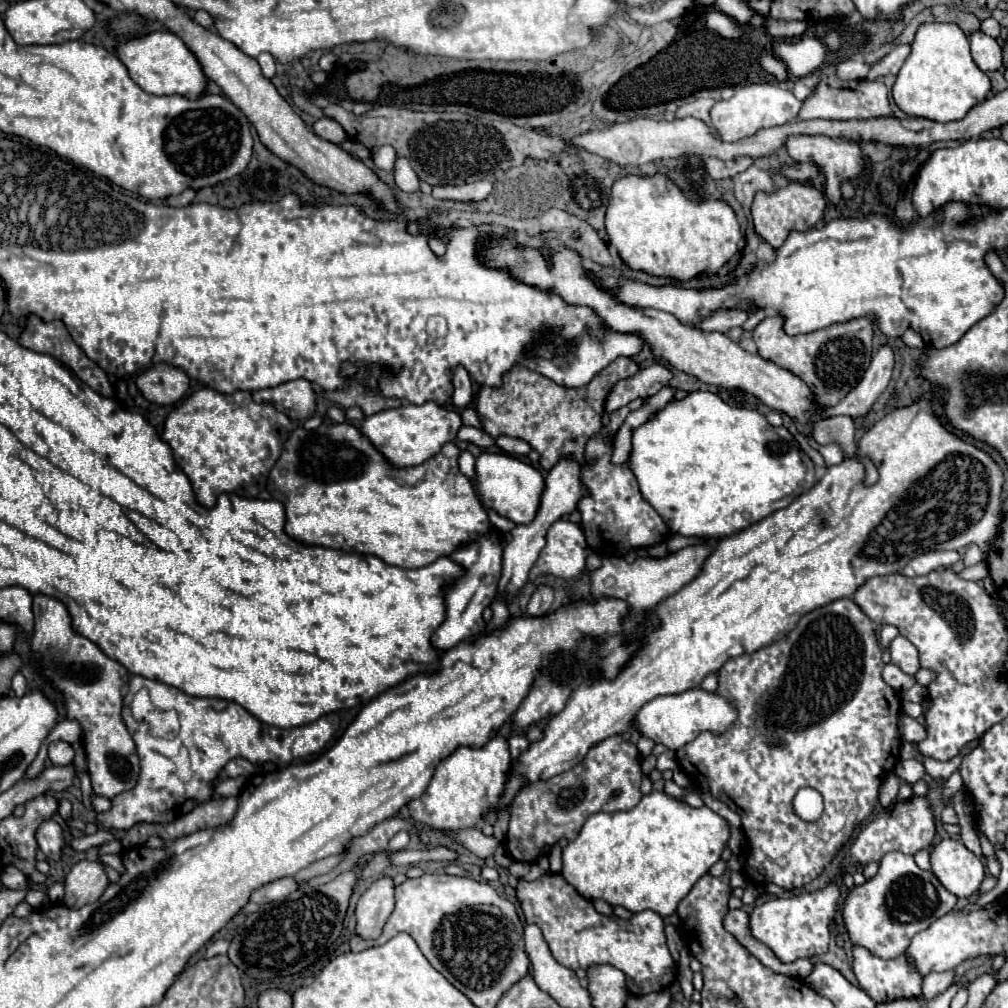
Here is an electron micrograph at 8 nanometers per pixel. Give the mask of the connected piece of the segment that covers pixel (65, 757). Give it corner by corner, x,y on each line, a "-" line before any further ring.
55,741
49,745
49,759
53,765
69,765
73,757
75,757
75,751
67,741

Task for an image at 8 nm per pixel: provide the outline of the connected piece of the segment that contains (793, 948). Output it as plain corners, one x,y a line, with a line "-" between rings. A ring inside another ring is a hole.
831,883
817,893
803,893
797,897
779,897
755,907
749,915
749,929
753,937
765,943
773,953
789,963
799,957
813,957
827,951
829,945
829,923
837,911
839,883

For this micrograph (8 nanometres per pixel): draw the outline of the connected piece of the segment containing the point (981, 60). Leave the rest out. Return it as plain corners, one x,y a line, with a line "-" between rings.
975,31
971,37
971,55
981,71
997,71
1003,65
1003,51
993,37
987,37
981,31

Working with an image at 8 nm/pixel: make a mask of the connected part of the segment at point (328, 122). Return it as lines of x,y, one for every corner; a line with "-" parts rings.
321,117
321,119
317,119
315,125
313,125
313,131
315,131
321,139
331,141
331,143
337,143
337,145
347,139
347,133
343,131
343,127
341,127
335,119
331,119
331,117

